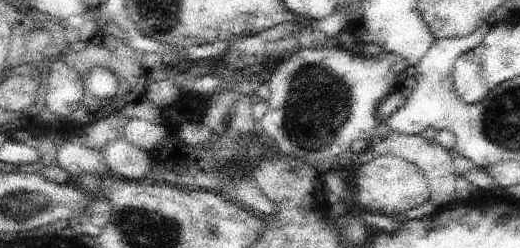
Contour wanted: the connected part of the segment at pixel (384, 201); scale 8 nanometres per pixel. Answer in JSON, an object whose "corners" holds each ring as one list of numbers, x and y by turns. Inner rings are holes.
{"corners":[[391,154,376,157,367,165,363,165,359,169,357,181,359,181,361,203,371,207,379,215,390,215,397,218,399,213,419,207,430,198,429,181,427,181,425,173,414,163]]}

